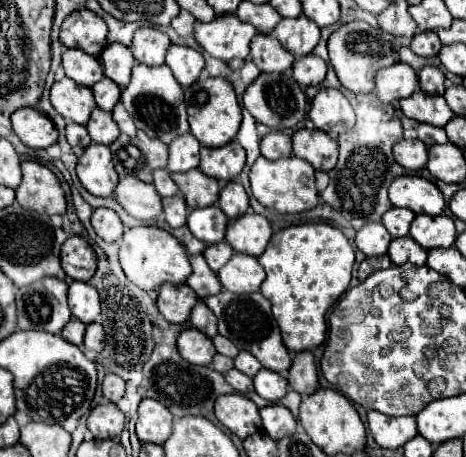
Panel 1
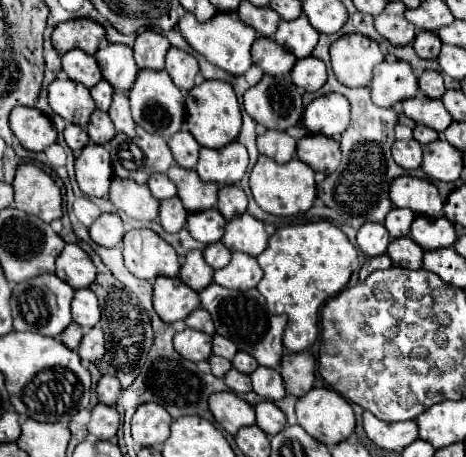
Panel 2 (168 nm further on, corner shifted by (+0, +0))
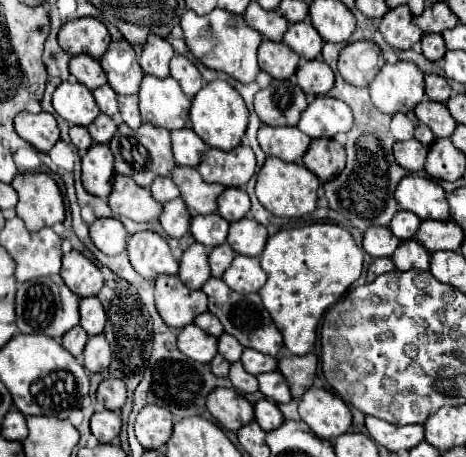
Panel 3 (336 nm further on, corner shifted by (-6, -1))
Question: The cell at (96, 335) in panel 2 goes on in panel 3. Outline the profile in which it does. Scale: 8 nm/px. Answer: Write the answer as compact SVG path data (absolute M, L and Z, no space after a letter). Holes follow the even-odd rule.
M103 334L91 336L85 346L85 352L83 352L83 366L89 372L101 372L109 366L109 362L111 362L111 348L109 348L105 336Z

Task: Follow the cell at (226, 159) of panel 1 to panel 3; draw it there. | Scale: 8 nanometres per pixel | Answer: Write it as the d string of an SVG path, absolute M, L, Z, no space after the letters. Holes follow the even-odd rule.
M237 146L229 152L209 148L197 166L205 182L223 186L243 186L255 174L255 154L249 146Z

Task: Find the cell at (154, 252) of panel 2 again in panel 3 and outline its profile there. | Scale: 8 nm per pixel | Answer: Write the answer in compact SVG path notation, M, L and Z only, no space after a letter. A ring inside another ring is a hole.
M137 232L129 236L127 254L131 266L143 278L157 278L159 274L177 274L179 262L171 254L169 244L157 232Z

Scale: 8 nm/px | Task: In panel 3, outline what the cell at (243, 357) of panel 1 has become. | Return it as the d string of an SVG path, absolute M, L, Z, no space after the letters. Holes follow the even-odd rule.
M245 348L243 350L241 362L243 362L245 370L251 372L251 374L255 374L255 376L263 374L263 372L277 370L277 358L273 358L269 354L263 354L259 350L253 350L253 348Z

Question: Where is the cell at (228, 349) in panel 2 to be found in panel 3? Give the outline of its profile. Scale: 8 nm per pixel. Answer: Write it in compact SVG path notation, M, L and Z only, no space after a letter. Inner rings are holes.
M221 334L219 336L219 354L225 356L231 364L241 358L241 352L243 352L243 346L231 334Z

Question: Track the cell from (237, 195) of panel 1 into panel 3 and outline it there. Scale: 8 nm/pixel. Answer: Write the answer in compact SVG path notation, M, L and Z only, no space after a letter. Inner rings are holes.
M225 188L225 192L217 200L217 212L227 222L235 222L235 220L245 218L249 214L249 208L251 208L249 196L241 188Z

